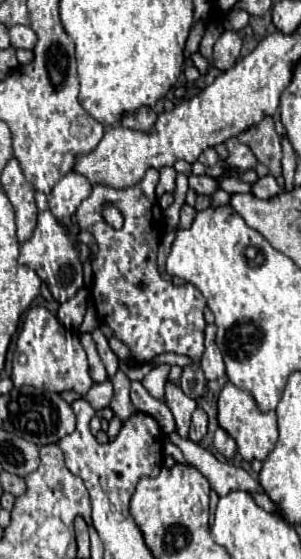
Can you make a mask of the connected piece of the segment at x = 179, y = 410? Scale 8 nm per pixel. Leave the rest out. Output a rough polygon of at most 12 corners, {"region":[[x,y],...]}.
{"region":[[165,384],[165,404],[171,408],[177,434],[187,438],[197,402],[181,386]]}

